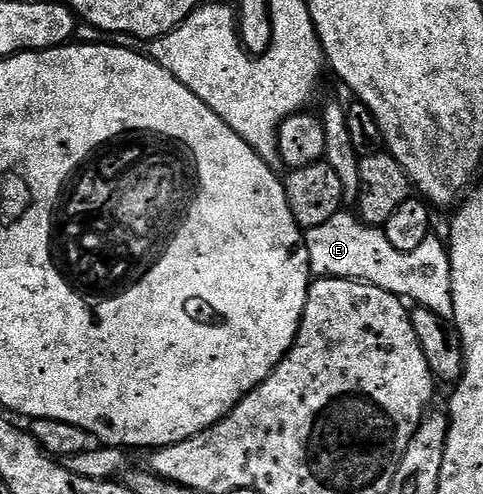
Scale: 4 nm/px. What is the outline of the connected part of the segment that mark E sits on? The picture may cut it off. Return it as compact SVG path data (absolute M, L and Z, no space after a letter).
M340 210L333 218L329 218L329 222L321 222L321 226L306 229L312 277L358 280L361 276L359 268L367 268L366 283L408 301L415 300L411 302L420 308L433 310L433 314L450 321L455 314L451 293L451 257L444 241L442 244L438 235L432 234L425 238L425 242L421 242L421 246L417 246L417 250L393 250L382 227L364 224L352 213L351 216L347 210Z

